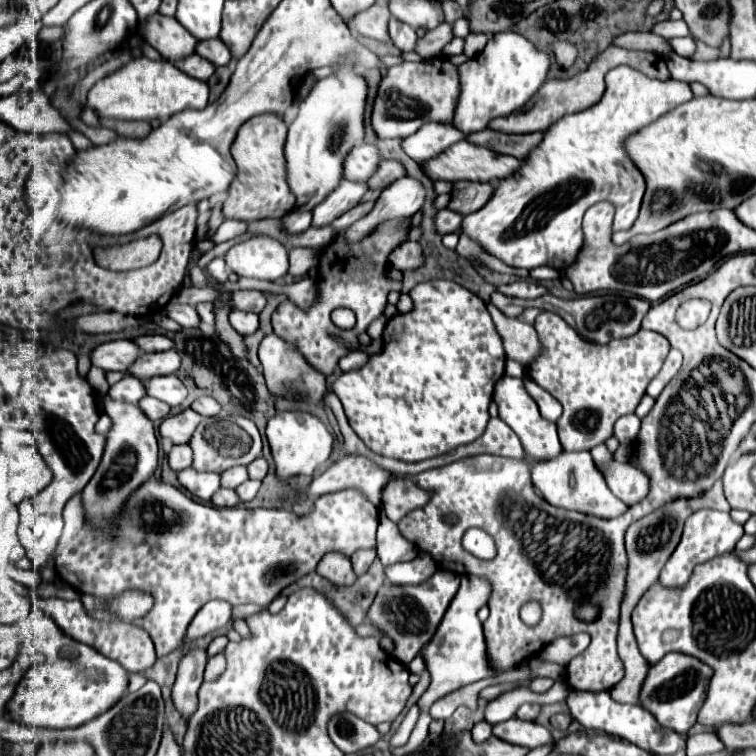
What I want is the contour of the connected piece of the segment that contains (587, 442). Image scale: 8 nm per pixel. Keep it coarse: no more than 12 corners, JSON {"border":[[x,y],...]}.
{"border":[[539,313],[527,375],[563,405],[565,451],[635,413],[669,341],[607,345]]}

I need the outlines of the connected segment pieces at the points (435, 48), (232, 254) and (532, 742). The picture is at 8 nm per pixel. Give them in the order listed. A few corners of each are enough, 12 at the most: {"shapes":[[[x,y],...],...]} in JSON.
{"shapes":[[[443,23],[419,39],[423,59],[439,57],[453,39],[453,23]],[[267,235],[235,243],[225,263],[239,277],[270,282],[289,267]],[[509,719],[493,735],[511,745],[557,747],[551,731],[535,721]]]}

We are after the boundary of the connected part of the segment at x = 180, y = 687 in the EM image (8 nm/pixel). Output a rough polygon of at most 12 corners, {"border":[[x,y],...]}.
{"border":[[193,645],[179,663],[173,703],[191,717],[207,653]]}

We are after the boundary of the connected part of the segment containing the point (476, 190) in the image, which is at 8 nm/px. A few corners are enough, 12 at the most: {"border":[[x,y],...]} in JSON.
{"border":[[457,181],[449,209],[469,215],[495,193],[493,183]]}

